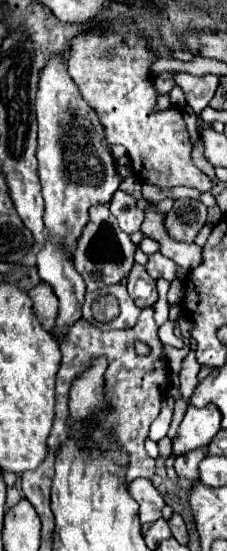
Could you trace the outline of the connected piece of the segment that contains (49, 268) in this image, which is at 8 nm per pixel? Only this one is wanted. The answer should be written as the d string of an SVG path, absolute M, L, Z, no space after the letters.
M50 240L40 250L36 266L38 266L40 278L46 284L50 284L50 288L60 300L54 332L60 338L64 338L68 332L68 326L80 320L80 308L84 302L84 294L86 294L84 280L74 270L74 262L68 260L68 254L56 250L56 246L52 246Z

